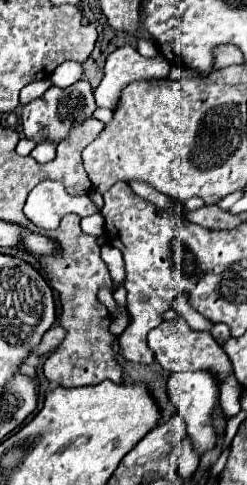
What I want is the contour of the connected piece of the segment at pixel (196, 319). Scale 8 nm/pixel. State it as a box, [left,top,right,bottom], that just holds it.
[173,296,213,332]

